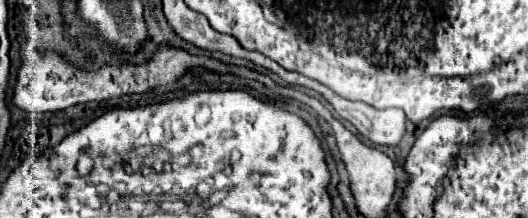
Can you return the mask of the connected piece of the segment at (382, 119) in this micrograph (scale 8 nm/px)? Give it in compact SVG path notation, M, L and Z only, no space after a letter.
M313 82L313 86L303 86L311 88L319 94L323 94L329 104L335 108L335 112L349 120L365 138L369 138L373 144L385 144L385 146L395 146L405 134L405 112L391 108L391 110L377 110L369 104L363 102L351 102L341 96L337 96L331 88Z

